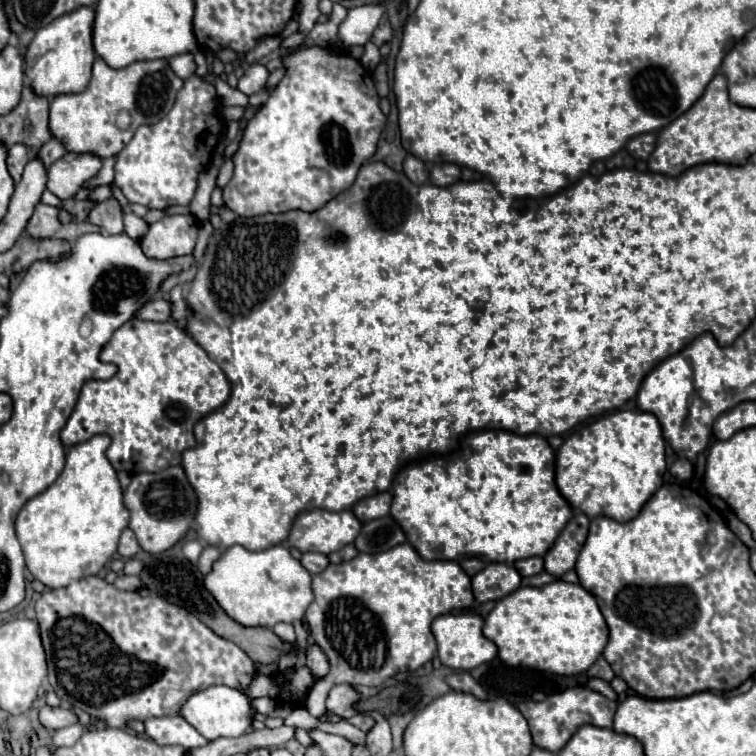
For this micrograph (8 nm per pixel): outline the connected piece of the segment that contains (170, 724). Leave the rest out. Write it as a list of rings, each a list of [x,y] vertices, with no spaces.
[[[182,716],[148,718],[144,720],[144,728],[146,728],[146,734],[160,746],[178,744],[186,750],[192,750],[198,746],[206,746],[210,742],[202,734],[198,734]]]

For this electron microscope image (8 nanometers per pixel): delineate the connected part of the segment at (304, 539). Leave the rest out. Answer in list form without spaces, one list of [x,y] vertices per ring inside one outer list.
[[[310,510],[302,512],[290,532],[288,544],[300,552],[320,552],[330,554],[346,544],[352,544],[362,530],[362,522],[352,510],[330,512],[330,510]]]

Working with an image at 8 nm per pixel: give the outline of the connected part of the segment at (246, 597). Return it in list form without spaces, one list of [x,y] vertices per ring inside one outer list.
[[[284,544],[262,552],[230,546],[230,550],[222,552],[212,572],[204,578],[204,584],[226,614],[244,626],[272,628],[278,622],[302,620],[306,608],[314,600],[312,574],[300,564],[300,560],[292,558]]]

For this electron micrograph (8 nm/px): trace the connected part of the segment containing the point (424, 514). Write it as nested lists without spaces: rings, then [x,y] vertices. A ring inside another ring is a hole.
[[[506,430],[474,432],[460,440],[458,450],[406,466],[396,474],[392,484],[392,516],[424,560],[460,560],[464,556],[478,556],[486,562],[514,564],[522,558],[544,556],[572,518],[572,506],[560,494],[554,470],[554,450],[546,438],[538,434],[520,436]]]

